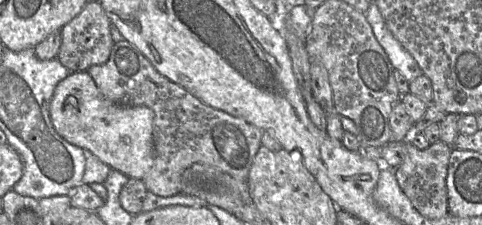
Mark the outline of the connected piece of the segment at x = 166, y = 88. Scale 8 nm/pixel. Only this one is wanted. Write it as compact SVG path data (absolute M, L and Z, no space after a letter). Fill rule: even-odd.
M116 42L107 62L88 69L102 95L119 106L146 106L154 112L153 141L155 160L142 179L147 191L161 197L180 194L180 179L185 169L195 163L220 169L239 181L247 181L254 157L261 147L263 130L222 110L206 105L183 87L161 75L152 63L130 42Z

